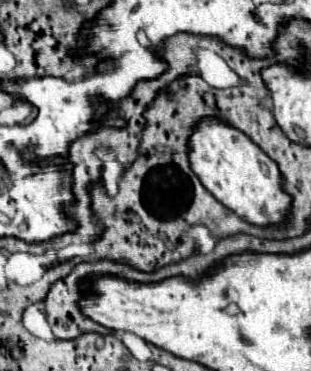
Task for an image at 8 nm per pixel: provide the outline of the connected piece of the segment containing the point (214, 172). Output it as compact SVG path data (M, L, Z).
M204 116L194 124L186 146L192 172L200 178L204 188L228 210L258 226L278 224L284 220L290 198L282 190L278 166L244 132L220 118Z

